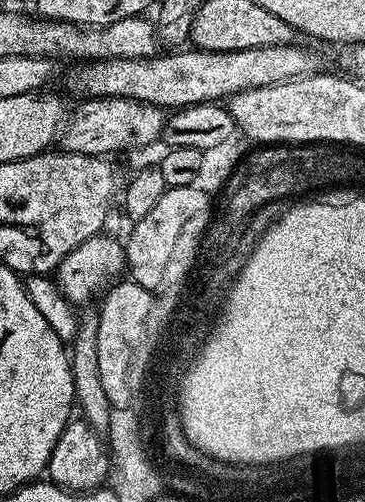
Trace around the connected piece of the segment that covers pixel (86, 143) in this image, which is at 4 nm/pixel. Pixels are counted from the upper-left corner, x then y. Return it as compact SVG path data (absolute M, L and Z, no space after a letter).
M90 97L79 102L76 114L67 118L58 138L58 145L65 153L81 153L91 157L113 155L122 149L140 149L161 140L165 110L145 101L129 97Z

